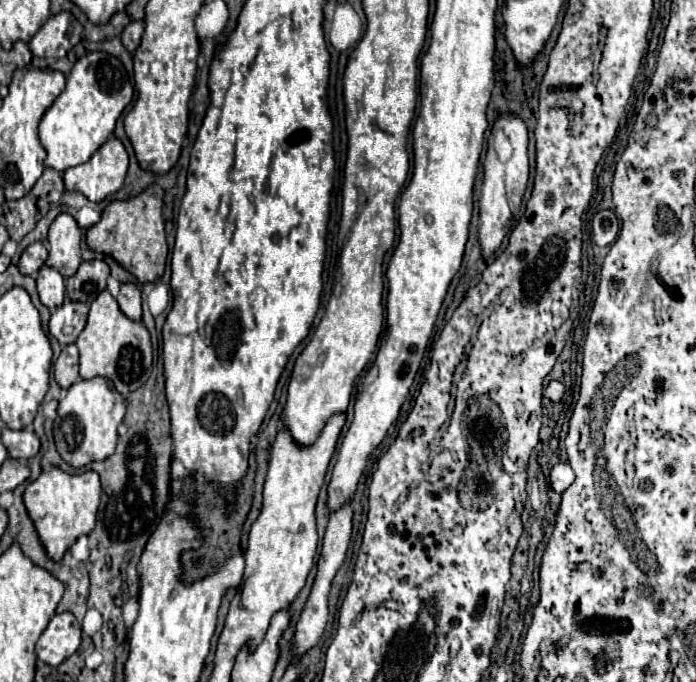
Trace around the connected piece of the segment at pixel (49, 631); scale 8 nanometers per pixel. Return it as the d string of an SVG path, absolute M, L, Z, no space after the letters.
M56 613L36 643L36 655L48 665L60 665L80 645L82 627L72 613Z

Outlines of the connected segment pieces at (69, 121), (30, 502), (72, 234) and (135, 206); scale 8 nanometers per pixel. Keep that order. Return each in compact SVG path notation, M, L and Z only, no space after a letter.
M94 51L80 57L68 75L64 91L56 97L52 107L48 107L38 125L40 143L46 149L44 163L56 171L66 171L74 165L86 163L92 153L114 133L116 119L132 101L132 95L134 89L120 59L114 57L112 71L110 53Z
M50 467L42 471L36 481L32 481L24 491L24 505L36 523L36 531L42 539L46 553L60 561L68 547L80 537L92 531L96 523L96 511L100 505L100 479L96 471L86 471L82 475L70 475L60 467Z
M60 213L48 231L48 259L46 265L56 267L64 277L72 277L82 263L80 255L80 227L70 213Z
M160 185L146 187L140 195L124 201L112 201L102 211L96 225L86 231L86 241L92 251L114 257L142 283L150 283L162 277L169 252L165 233L165 220L162 217L164 189Z

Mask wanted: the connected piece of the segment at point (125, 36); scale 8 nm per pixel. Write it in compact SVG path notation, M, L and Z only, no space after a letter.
M132 21L124 31L122 31L122 45L134 53L134 49L140 45L140 37L144 33L144 23L142 21Z

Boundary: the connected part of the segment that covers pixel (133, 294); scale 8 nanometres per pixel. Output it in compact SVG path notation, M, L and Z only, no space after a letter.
M122 283L118 293L118 305L130 319L140 321L142 317L142 301L140 301L140 289L134 283Z

